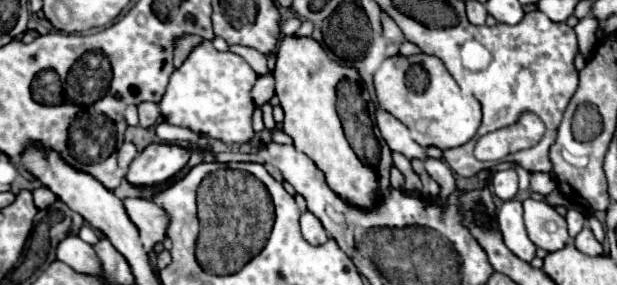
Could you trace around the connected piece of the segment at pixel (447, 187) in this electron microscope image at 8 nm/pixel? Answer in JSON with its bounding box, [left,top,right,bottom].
[424,159,456,207]

